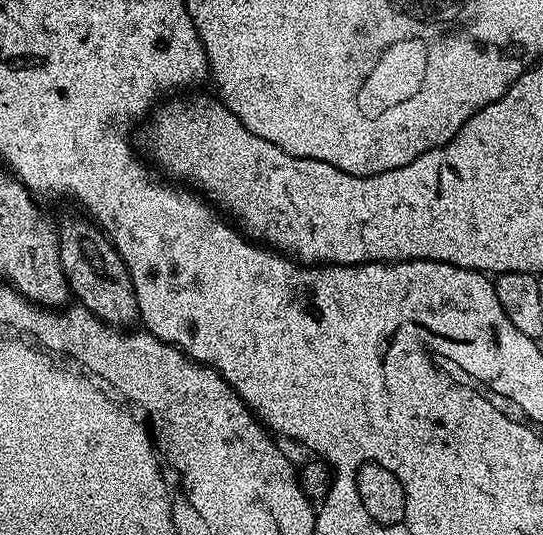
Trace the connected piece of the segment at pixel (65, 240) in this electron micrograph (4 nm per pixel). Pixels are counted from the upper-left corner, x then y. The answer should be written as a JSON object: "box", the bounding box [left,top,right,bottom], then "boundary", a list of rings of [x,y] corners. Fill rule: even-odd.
{"box":[58,220,139,330],"boundary":[[[67,220],[63,228],[61,224],[58,229],[61,266],[70,295],[79,299],[76,300],[78,307],[89,310],[104,324],[115,330],[126,329],[131,326],[126,324],[139,320],[139,307],[131,286],[131,275],[127,273],[127,265],[119,259],[119,253],[106,235],[94,223],[83,220]]]}

